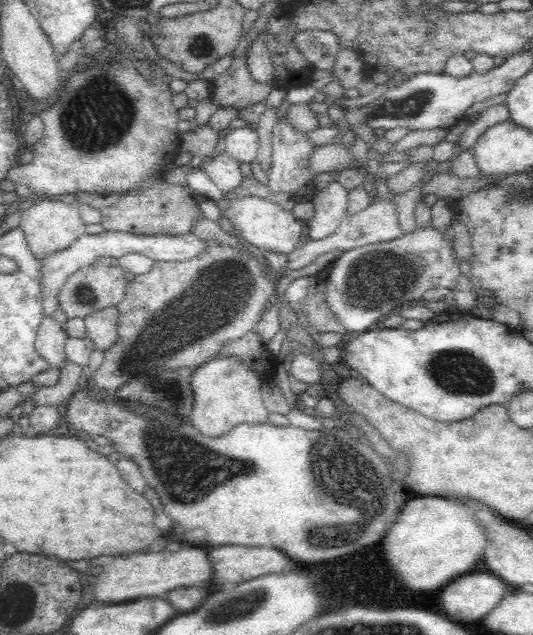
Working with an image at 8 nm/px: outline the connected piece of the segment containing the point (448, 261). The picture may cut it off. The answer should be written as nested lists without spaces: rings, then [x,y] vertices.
[[[428,226],[402,234],[394,240],[364,244],[342,252],[330,272],[326,306],[336,314],[338,322],[348,332],[368,332],[378,328],[382,320],[404,304],[424,302],[424,294],[436,288],[454,288],[462,278],[460,258],[454,250],[454,240],[444,232]]]

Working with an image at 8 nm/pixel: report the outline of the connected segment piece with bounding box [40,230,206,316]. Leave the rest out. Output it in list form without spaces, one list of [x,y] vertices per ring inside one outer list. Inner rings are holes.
[[[102,232],[102,234],[84,234],[78,240],[74,240],[74,244],[62,252],[52,252],[48,254],[44,260],[40,260],[42,264],[42,286],[44,286],[44,294],[42,294],[42,304],[44,304],[44,312],[46,316],[54,316],[56,308],[60,306],[58,302],[58,294],[64,286],[64,282],[68,280],[68,276],[72,276],[74,272],[80,272],[80,268],[90,266],[102,258],[114,258],[120,260],[122,256],[128,254],[140,254],[140,256],[148,256],[154,262],[182,262],[182,260],[192,260],[194,256],[198,256],[198,252],[202,252],[206,248],[204,240],[200,240],[198,236],[194,236],[192,232],[188,234],[180,234],[180,236],[168,236],[168,234],[154,234],[154,236],[138,236],[138,234],[126,234],[126,232]]]

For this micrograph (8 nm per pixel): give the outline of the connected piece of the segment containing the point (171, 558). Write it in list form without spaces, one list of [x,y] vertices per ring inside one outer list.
[[[192,544],[186,548],[180,548],[178,552],[168,552],[164,546],[156,546],[152,550],[146,550],[146,554],[136,554],[132,558],[120,558],[116,556],[112,564],[104,566],[102,574],[98,576],[94,584],[94,596],[98,602],[110,600],[132,600],[138,596],[168,596],[176,588],[194,586],[198,582],[212,580],[212,564],[208,560],[208,552],[200,548],[200,544]]]

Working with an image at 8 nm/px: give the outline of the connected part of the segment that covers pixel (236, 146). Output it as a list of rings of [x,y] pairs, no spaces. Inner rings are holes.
[[[234,128],[224,136],[222,150],[226,150],[238,162],[252,162],[256,160],[264,136],[256,132],[256,128]]]

